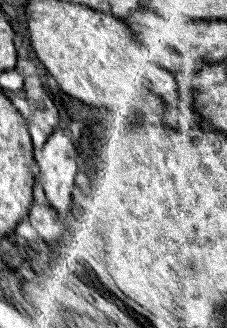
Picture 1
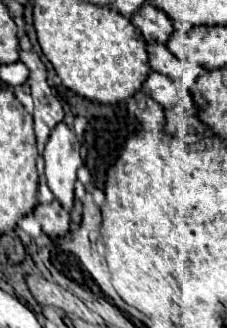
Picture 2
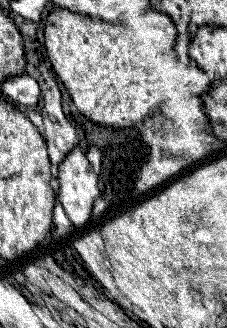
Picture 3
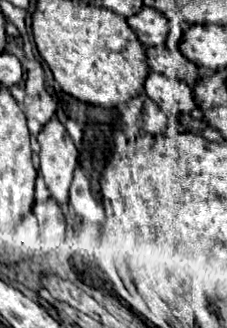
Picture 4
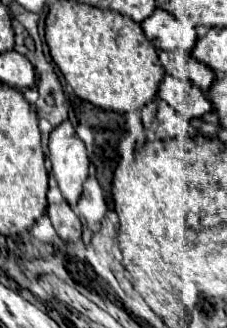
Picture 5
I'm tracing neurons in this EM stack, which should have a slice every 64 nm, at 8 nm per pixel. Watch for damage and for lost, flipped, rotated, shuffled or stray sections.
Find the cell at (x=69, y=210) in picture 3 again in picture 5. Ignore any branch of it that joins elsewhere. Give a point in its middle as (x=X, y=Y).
(x=70, y=159)

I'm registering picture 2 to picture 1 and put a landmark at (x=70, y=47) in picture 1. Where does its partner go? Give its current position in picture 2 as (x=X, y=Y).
(x=73, y=41)

